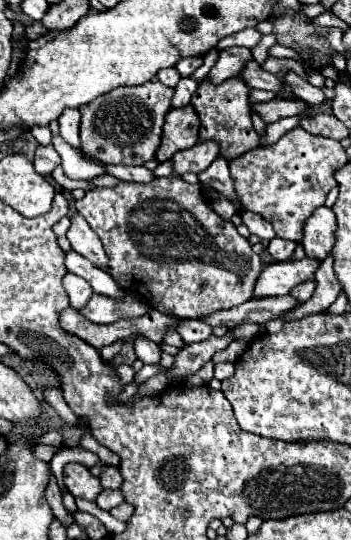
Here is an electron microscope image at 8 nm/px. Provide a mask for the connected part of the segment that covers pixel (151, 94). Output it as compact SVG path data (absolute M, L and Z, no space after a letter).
M152 80L142 86L118 86L108 94L94 98L90 104L80 106L82 150L104 164L140 166L152 160L160 146L164 116L172 108L172 96L174 88Z

